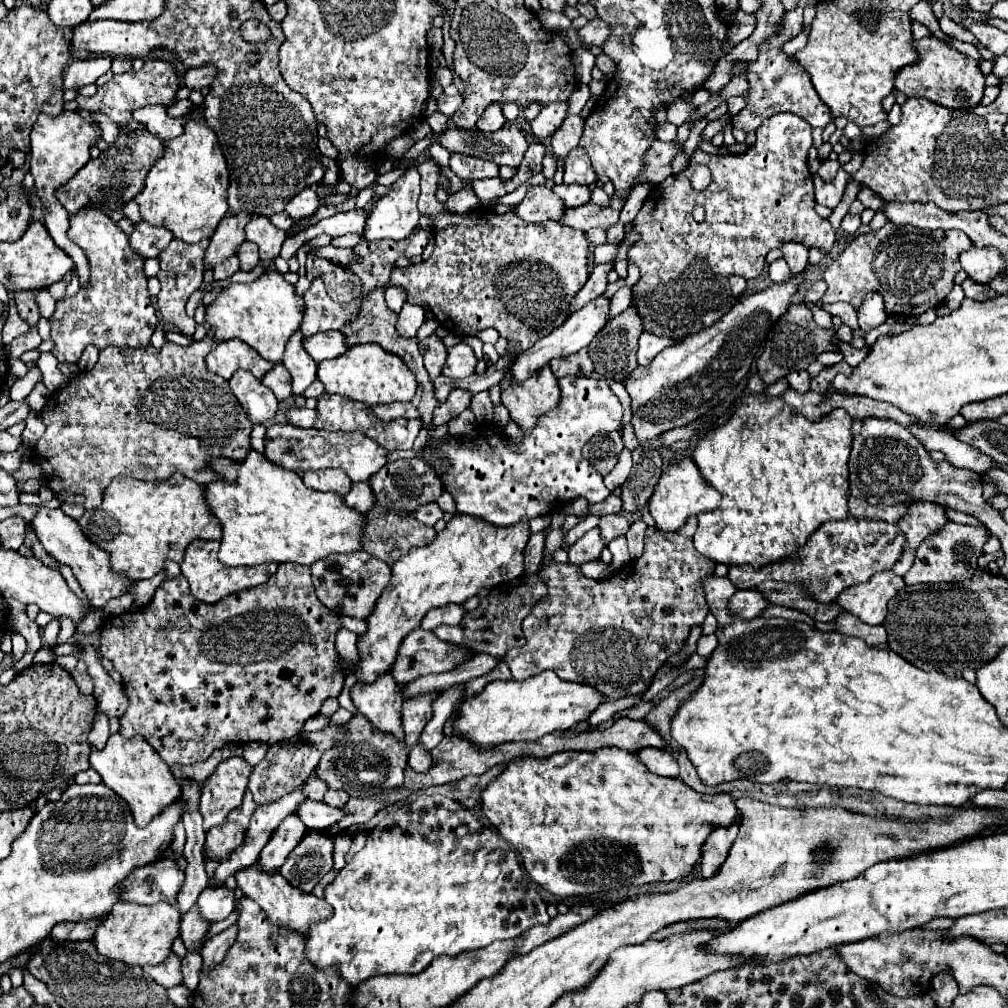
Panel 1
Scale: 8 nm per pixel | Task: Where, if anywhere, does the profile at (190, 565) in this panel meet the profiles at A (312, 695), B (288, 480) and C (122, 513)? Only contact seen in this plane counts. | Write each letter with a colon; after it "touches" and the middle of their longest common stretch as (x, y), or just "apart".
A: touches (227, 595)
B: touches (241, 565)
C: touches (194, 540)

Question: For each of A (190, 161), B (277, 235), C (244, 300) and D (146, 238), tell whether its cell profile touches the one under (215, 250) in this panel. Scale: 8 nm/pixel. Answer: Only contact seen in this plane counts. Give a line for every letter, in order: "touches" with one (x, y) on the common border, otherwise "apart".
A: touches (217, 224)
B: touches (245, 227)
C: apart
D: apart

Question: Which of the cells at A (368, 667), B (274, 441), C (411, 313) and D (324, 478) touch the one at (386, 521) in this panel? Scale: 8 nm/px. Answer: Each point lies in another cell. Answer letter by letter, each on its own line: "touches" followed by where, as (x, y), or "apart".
A: touches (415, 547)
B: touches (378, 470)
C: apart
D: apart

